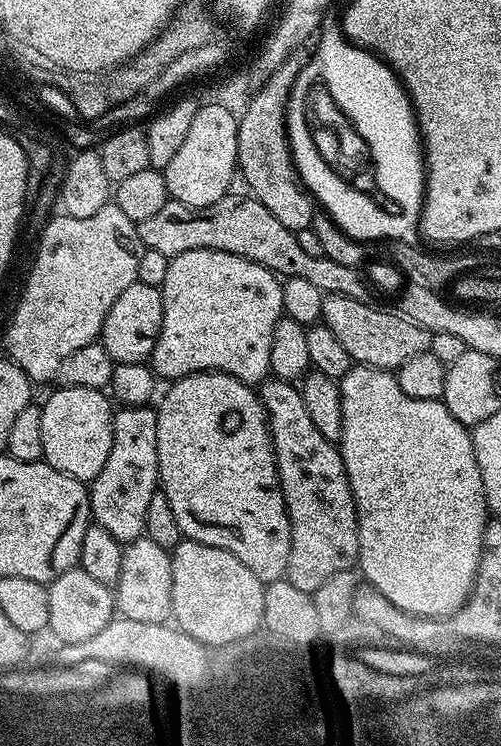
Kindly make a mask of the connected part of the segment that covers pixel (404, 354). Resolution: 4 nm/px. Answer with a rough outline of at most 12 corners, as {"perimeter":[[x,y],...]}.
{"perimeter":[[327,294],[320,319],[352,361],[395,370],[433,333]]}

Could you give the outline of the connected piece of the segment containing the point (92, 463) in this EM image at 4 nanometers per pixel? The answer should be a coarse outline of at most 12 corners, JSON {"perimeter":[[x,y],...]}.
{"perimeter":[[57,387],[40,409],[42,459],[91,482],[110,458],[113,401]]}

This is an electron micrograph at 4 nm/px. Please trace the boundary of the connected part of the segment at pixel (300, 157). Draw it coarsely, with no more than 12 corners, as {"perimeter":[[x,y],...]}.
{"perimeter":[[313,49],[287,104],[295,168],[352,240],[416,244],[417,212],[378,206],[324,165],[307,88],[328,81]]}

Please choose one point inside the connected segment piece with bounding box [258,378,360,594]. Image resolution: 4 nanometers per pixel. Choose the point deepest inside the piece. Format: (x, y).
(323, 525)

